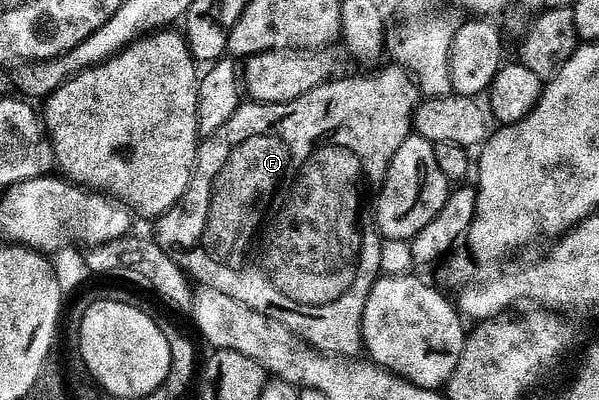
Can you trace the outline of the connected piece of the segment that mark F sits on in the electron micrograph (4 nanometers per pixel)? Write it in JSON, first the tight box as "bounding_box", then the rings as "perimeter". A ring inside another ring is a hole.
{"bounding_box":[158,65,422,361],"perimeter":[[[391,65],[385,71],[380,71],[377,75],[356,75],[353,79],[344,79],[345,77],[337,77],[330,83],[323,83],[318,89],[314,89],[310,93],[306,93],[302,97],[298,97],[289,103],[258,103],[255,101],[245,102],[234,113],[234,117],[230,117],[230,121],[226,121],[226,125],[222,125],[222,129],[218,129],[218,133],[207,136],[201,142],[200,154],[196,165],[196,176],[192,178],[192,187],[186,193],[186,197],[182,200],[173,211],[168,211],[165,215],[161,215],[158,220],[160,226],[160,235],[158,234],[158,242],[165,251],[171,253],[176,262],[184,269],[185,272],[193,280],[197,279],[197,284],[203,287],[212,287],[218,293],[226,293],[226,297],[234,297],[234,301],[242,301],[242,305],[246,305],[250,309],[254,309],[258,313],[262,313],[266,317],[270,317],[274,321],[278,321],[282,325],[286,325],[286,329],[290,329],[300,339],[305,339],[315,351],[322,352],[323,355],[329,356],[337,361],[352,361],[357,358],[356,355],[361,354],[364,347],[364,310],[366,309],[366,301],[370,297],[372,287],[376,284],[376,280],[381,278],[382,270],[380,266],[384,263],[384,246],[385,240],[379,231],[373,229],[374,223],[371,218],[364,219],[364,214],[369,214],[370,209],[375,208],[377,193],[382,189],[382,185],[386,181],[386,173],[390,169],[390,161],[394,161],[394,153],[398,153],[398,149],[402,149],[402,141],[406,141],[408,136],[413,134],[413,123],[416,117],[416,111],[422,102],[420,93],[420,85],[414,78],[414,75],[407,67],[401,65]]]}

